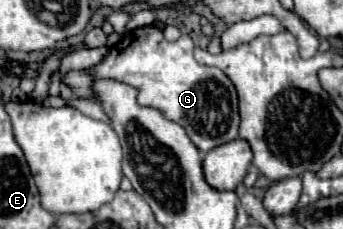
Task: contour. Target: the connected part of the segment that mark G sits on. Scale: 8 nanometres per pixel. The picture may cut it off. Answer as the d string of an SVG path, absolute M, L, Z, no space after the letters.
M154 25L134 29L128 35L124 35L114 47L110 47L108 55L98 65L68 71L66 75L54 71L50 79L50 95L58 95L62 81L74 91L76 97L96 101L98 95L94 91L94 83L100 79L114 79L120 83L128 83L130 87L136 87L136 101L142 107L154 107L162 111L166 119L180 123L188 131L192 143L202 153L218 145L230 143L238 137L240 117L236 89L218 67L200 65L194 59L194 43L188 35L182 35L178 41L170 43Z

